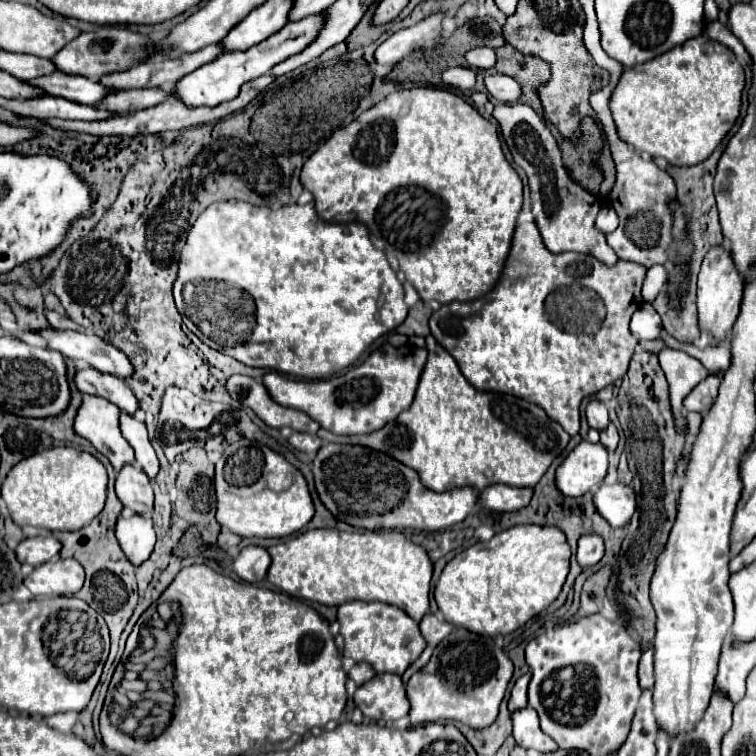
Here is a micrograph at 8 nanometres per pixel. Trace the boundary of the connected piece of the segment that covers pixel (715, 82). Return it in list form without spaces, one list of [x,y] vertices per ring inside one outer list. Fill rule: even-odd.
[[[706,35],[694,37],[692,41],[688,39],[684,45],[678,45],[672,51],[648,63],[630,67],[622,73],[610,101],[618,137],[632,145],[636,151],[648,153],[652,159],[664,157],[674,167],[698,165],[712,155],[718,143],[732,129],[740,113],[740,97],[744,83],[744,69],[728,47],[708,39]]]

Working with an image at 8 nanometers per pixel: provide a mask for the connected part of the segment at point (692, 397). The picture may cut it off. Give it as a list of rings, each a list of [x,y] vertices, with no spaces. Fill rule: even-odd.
[[[708,377],[702,383],[698,383],[686,397],[684,397],[684,407],[686,411],[698,411],[698,413],[708,413],[718,395],[718,377]]]

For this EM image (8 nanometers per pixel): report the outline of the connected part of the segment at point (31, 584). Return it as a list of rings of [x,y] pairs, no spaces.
[[[52,559],[36,567],[24,579],[24,585],[36,597],[74,595],[84,585],[84,569],[76,559]]]

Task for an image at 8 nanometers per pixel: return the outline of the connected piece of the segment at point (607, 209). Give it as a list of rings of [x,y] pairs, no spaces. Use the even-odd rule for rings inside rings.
[[[602,201],[602,207],[600,207],[600,213],[596,217],[596,227],[602,231],[602,233],[610,233],[618,227],[618,215],[616,211],[608,205],[608,201]]]

